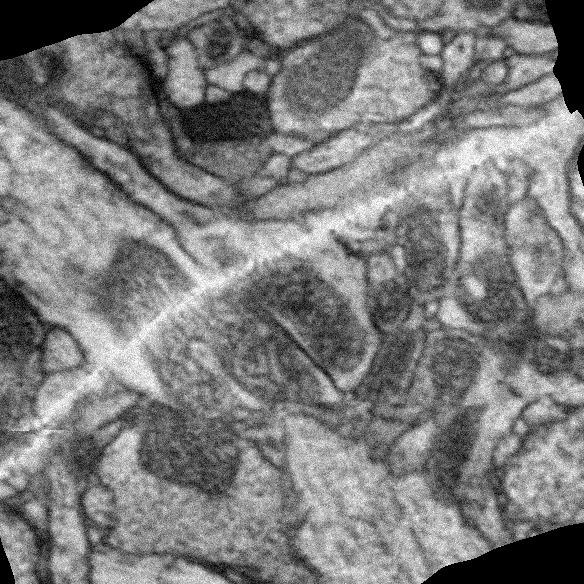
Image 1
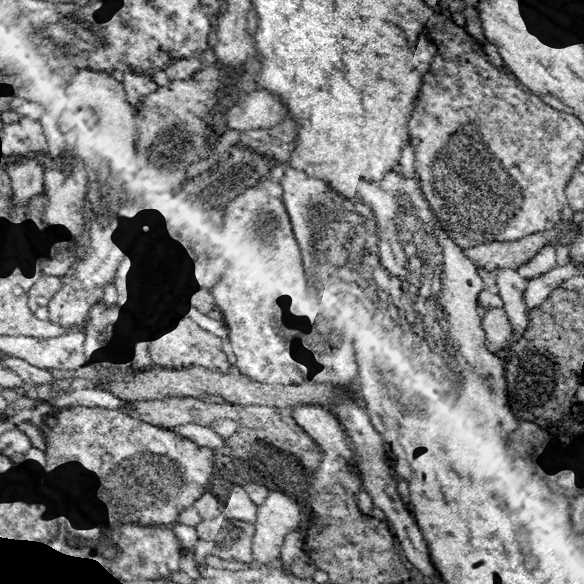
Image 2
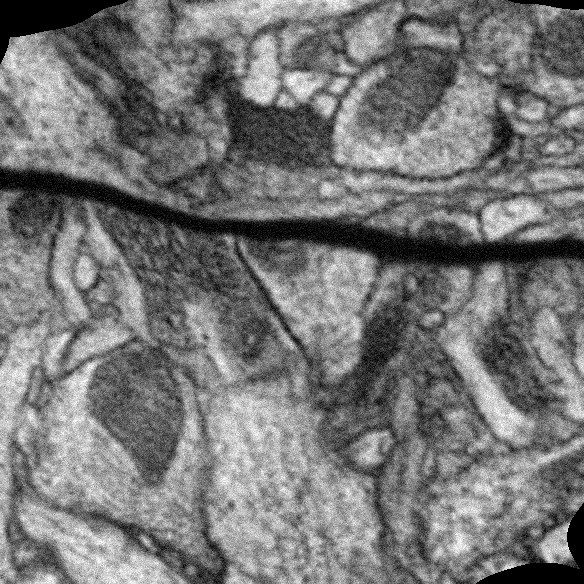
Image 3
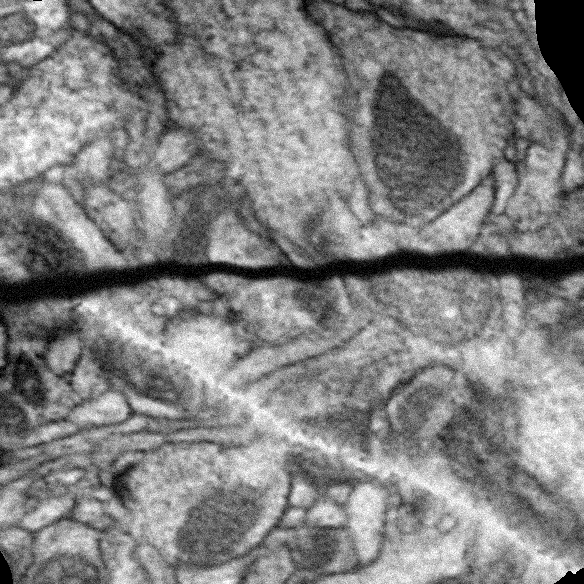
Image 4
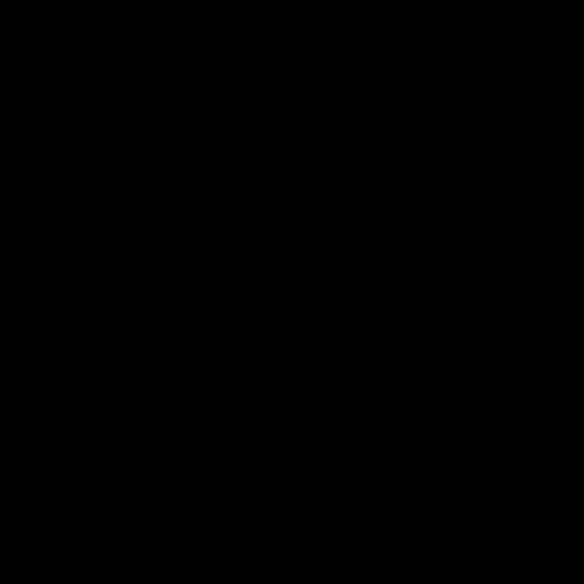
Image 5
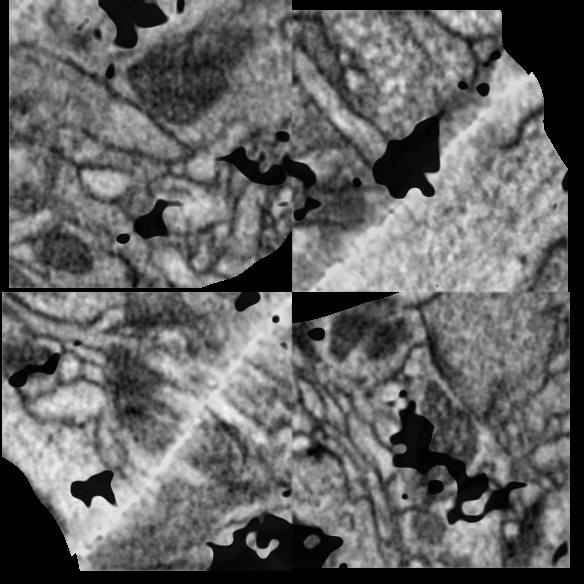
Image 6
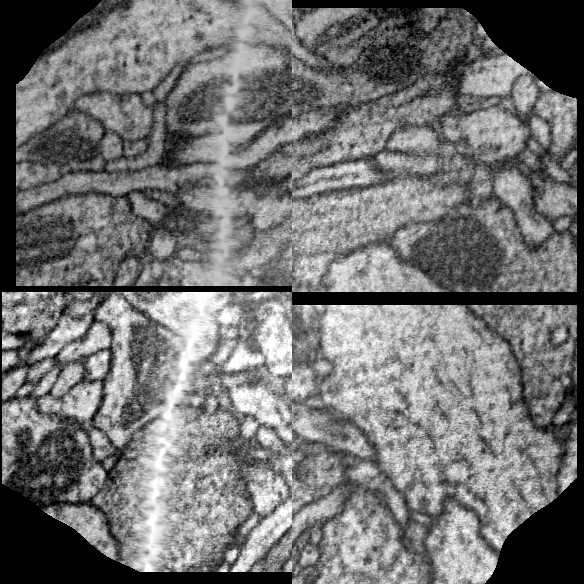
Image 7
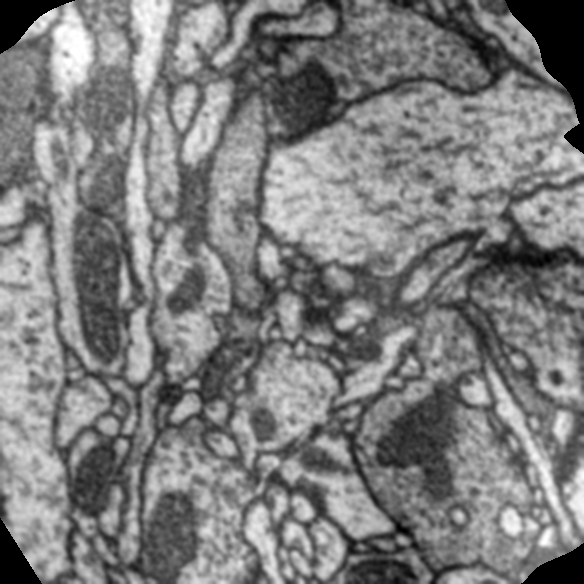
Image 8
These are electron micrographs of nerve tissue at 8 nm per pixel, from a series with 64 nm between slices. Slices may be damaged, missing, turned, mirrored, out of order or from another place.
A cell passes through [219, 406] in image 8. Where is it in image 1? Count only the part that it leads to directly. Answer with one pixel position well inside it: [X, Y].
[277, 166]

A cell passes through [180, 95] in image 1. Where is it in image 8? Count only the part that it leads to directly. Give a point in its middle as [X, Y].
[85, 402]

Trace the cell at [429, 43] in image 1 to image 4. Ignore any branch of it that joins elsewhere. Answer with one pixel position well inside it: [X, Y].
[114, 506]

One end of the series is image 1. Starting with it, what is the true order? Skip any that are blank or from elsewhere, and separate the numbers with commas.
1, 2, 3, 4, 6, 7, 8

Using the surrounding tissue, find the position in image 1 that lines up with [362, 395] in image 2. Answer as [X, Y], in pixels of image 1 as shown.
[168, 229]

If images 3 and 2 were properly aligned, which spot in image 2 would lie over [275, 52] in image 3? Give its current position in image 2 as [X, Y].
[253, 541]

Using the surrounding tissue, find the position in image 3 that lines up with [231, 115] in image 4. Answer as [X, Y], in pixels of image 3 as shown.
[314, 471]

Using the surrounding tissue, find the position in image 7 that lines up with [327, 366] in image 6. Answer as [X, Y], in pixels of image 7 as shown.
[16, 421]

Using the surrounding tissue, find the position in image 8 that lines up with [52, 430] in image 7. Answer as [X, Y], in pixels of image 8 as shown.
[349, 582]

